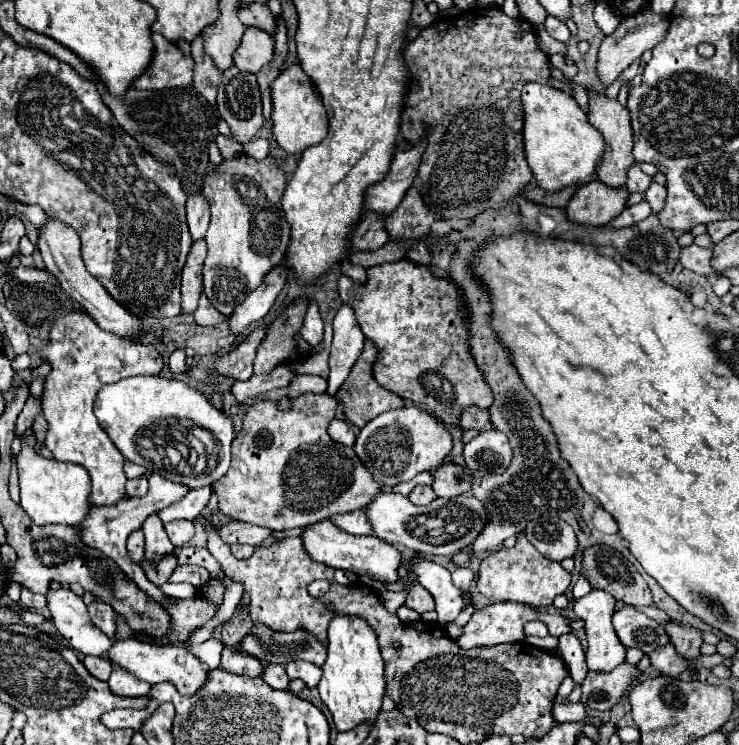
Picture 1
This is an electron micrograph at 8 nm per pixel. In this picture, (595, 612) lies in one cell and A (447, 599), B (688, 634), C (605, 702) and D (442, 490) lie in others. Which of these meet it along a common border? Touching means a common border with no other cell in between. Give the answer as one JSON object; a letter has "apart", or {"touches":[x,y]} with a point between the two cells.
{"A":"apart","B":"apart","C":{"touches":[606,671]},"D":"apart"}

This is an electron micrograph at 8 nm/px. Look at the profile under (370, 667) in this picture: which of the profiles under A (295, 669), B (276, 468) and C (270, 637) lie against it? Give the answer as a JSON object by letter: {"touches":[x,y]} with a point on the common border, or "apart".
{"A":{"touches":[320,677]},"B":"apart","C":{"touches":[325,656]}}

